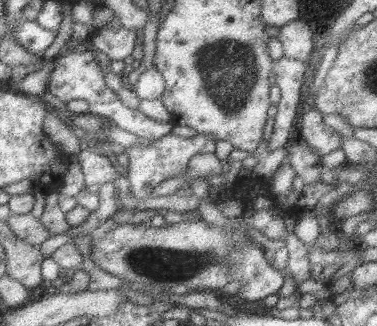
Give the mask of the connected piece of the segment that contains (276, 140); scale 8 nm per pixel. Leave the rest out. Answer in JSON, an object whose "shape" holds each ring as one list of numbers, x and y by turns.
{"shape":[[282,56,278,61,272,62,271,74,274,84,280,89,276,115,272,134,267,142,266,152,276,148,285,147,290,136,290,127,293,125,296,108,300,105,300,88,304,83,306,62,288,59]]}

